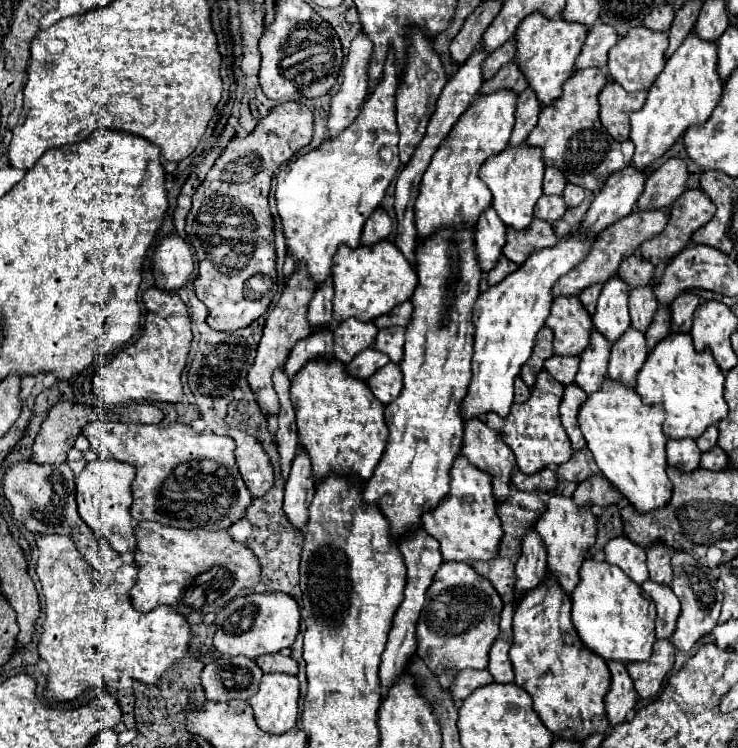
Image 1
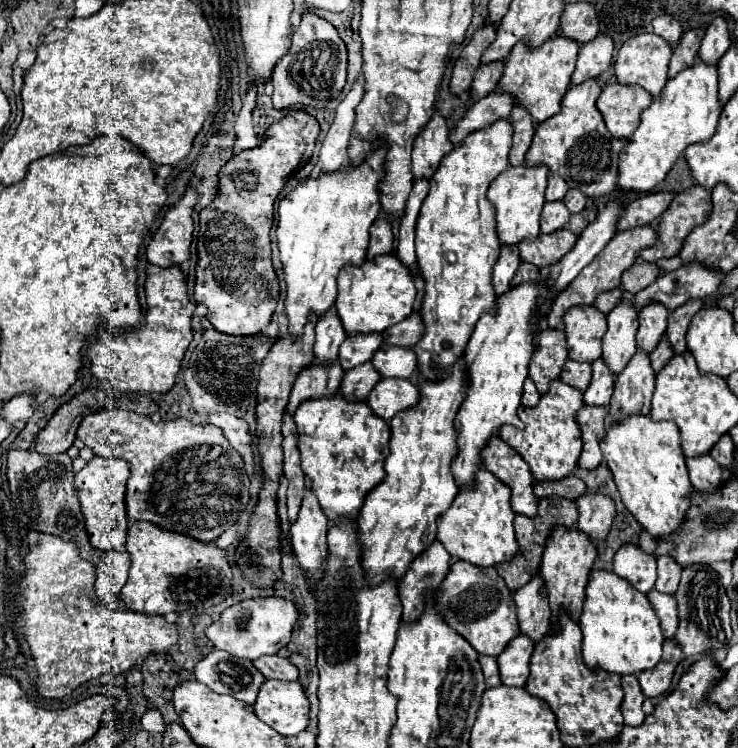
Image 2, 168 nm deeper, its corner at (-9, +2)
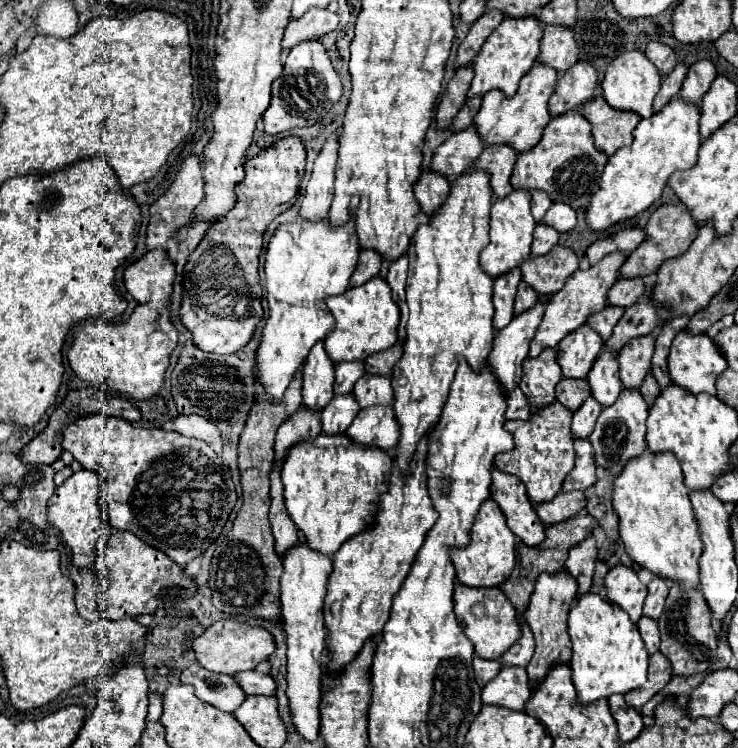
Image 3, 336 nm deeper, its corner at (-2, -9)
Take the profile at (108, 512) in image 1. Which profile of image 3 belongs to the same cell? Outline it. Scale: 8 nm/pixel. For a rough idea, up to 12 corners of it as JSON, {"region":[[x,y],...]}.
{"region":[[91,470],[67,478],[47,520],[71,548],[73,566],[97,560],[109,530],[103,482]]}

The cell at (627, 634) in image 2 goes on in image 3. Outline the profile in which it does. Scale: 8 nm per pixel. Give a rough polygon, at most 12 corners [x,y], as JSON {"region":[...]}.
{"region":[[599,594],[567,624],[577,700],[631,692],[659,652],[657,622],[637,628]]}

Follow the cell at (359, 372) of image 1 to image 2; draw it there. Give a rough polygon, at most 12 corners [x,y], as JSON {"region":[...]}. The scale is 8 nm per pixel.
{"region":[[366,361],[344,373],[340,391],[350,401],[368,397],[378,381]]}

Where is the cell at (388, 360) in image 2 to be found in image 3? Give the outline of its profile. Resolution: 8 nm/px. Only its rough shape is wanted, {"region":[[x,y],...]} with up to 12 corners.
{"region":[[363,374],[355,384],[359,408],[393,402],[389,376]]}

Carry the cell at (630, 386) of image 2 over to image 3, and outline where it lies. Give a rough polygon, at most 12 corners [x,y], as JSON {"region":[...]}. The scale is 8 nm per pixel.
{"region":[[623,390],[589,436],[595,464],[619,476],[647,452],[647,404]]}

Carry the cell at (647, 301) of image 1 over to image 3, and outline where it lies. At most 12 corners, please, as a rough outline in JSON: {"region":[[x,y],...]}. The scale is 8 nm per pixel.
{"region":[[655,336],[631,340],[619,352],[623,388],[639,388],[649,374]]}

